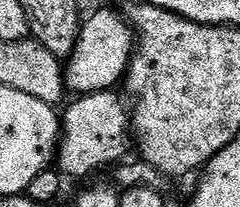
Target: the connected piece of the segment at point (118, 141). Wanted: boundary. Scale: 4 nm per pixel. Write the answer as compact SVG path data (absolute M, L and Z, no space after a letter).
M111 90L78 96L75 104L67 110L66 116L64 112L56 157L57 171L63 177L90 176L109 164L117 165L127 159L126 151L132 148L132 116L123 97L118 97L118 94Z

